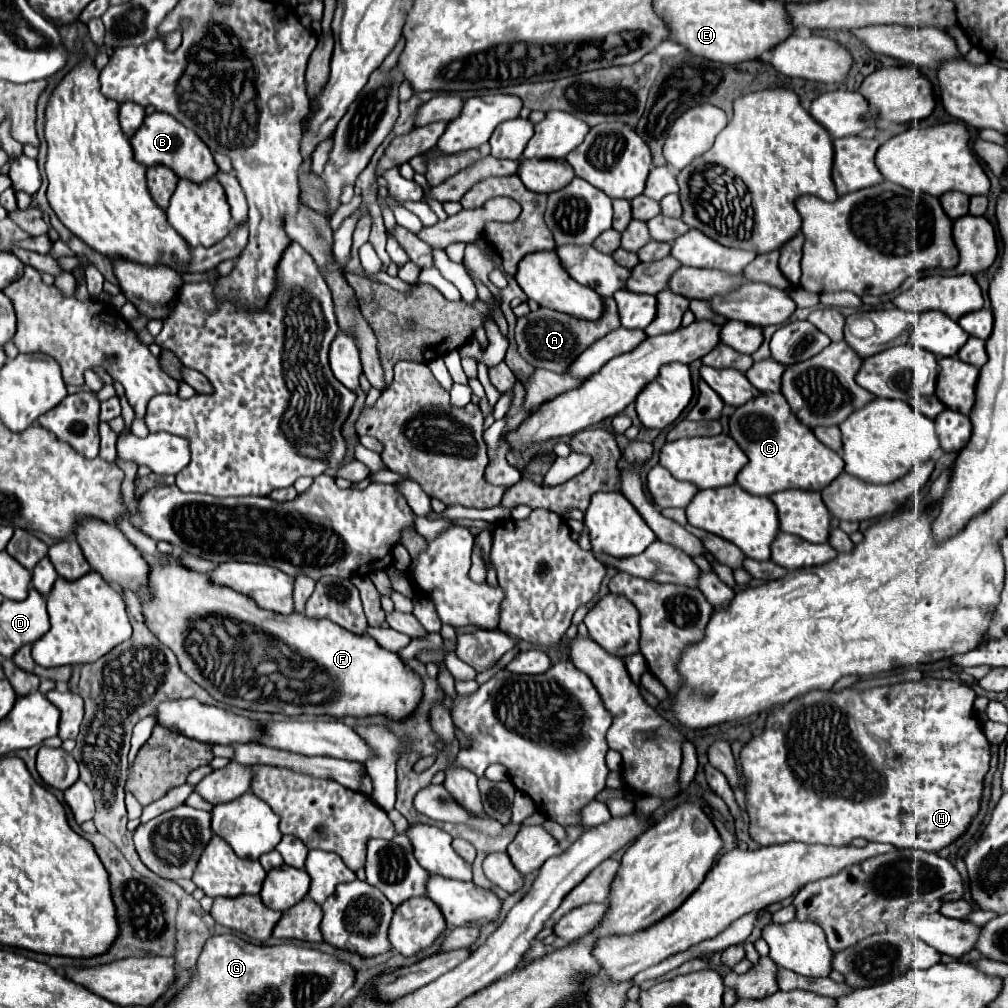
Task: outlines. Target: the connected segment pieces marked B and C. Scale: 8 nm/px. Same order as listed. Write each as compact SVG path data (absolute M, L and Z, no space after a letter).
M154 112L154 114L146 116L144 124L132 136L130 144L134 148L136 162L144 164L146 168L162 164L162 166L174 170L174 174L178 174L178 178L186 178L196 184L210 180L218 172L218 166L212 158L210 148L190 128L182 126L178 120L170 118L170 114L166 114L166 112Z
M758 394L736 408L730 416L730 436L748 456L748 464L738 472L736 482L754 496L772 496L790 488L822 492L844 472L842 456L818 442L814 432L798 422L782 394Z

